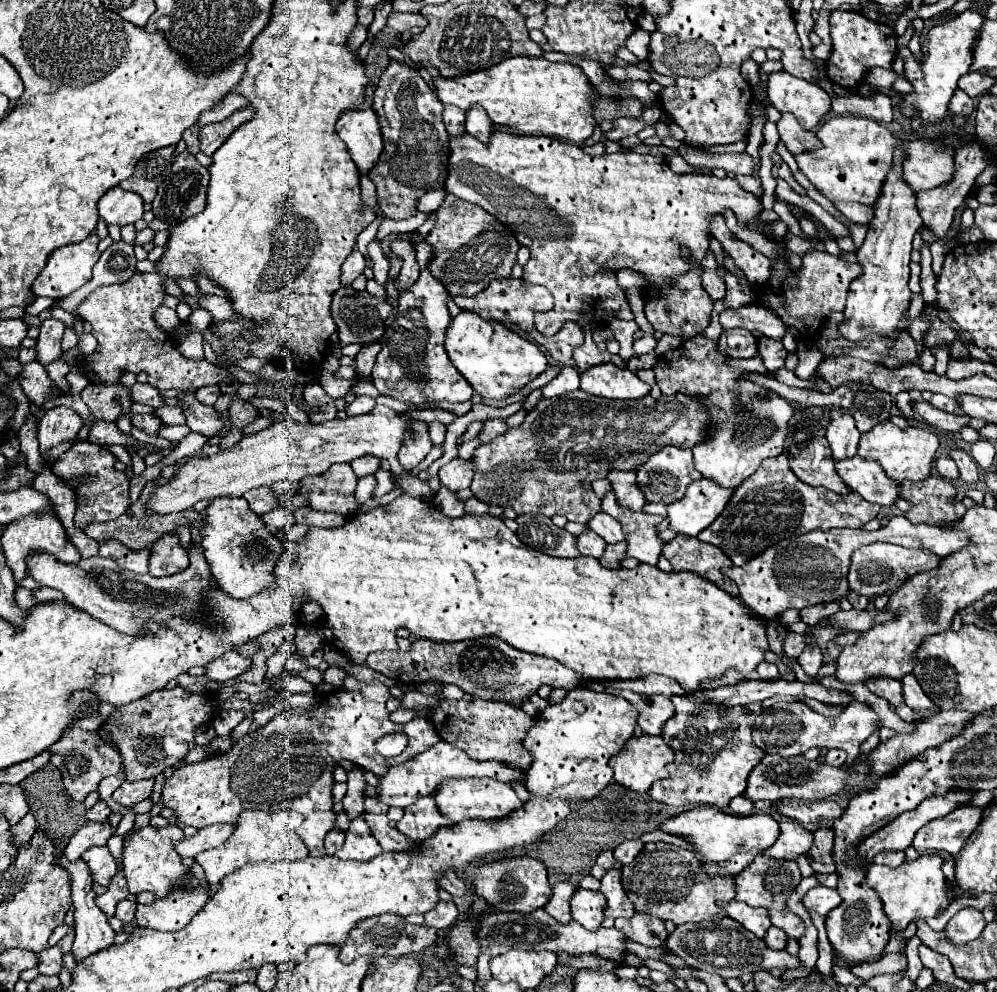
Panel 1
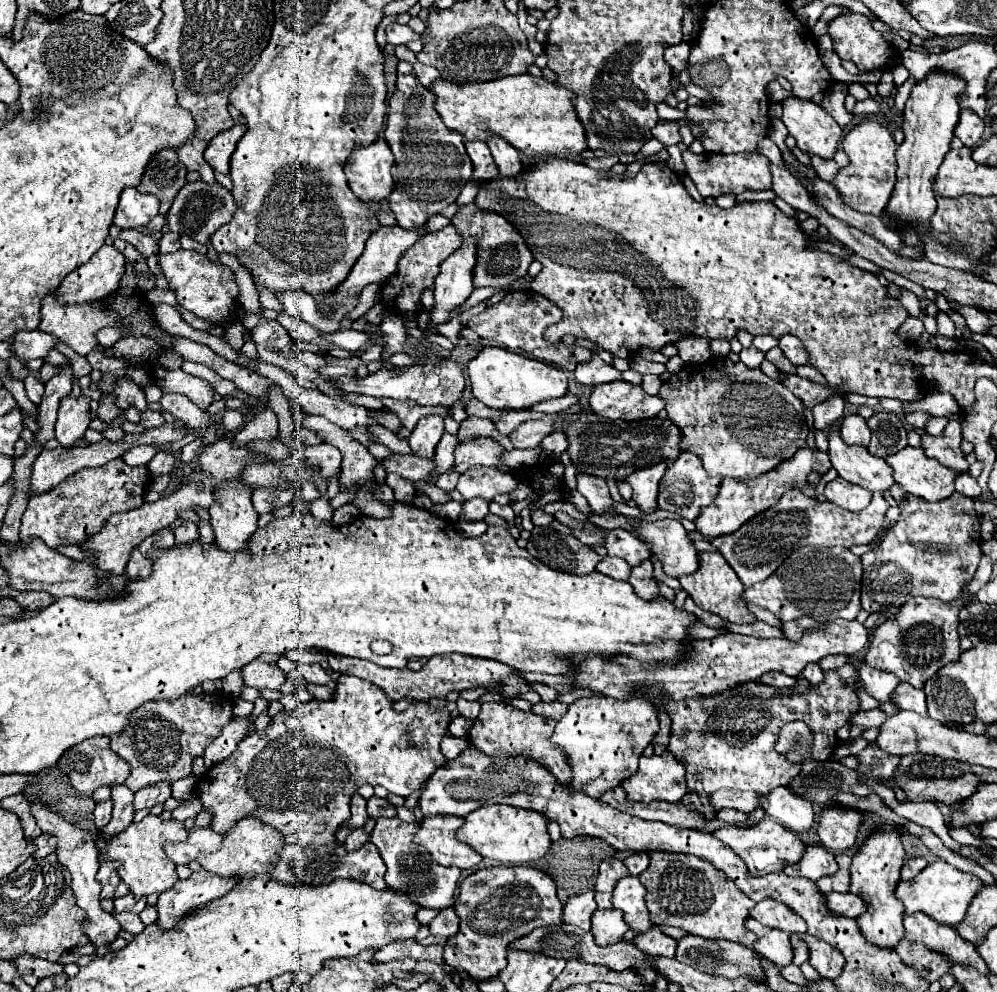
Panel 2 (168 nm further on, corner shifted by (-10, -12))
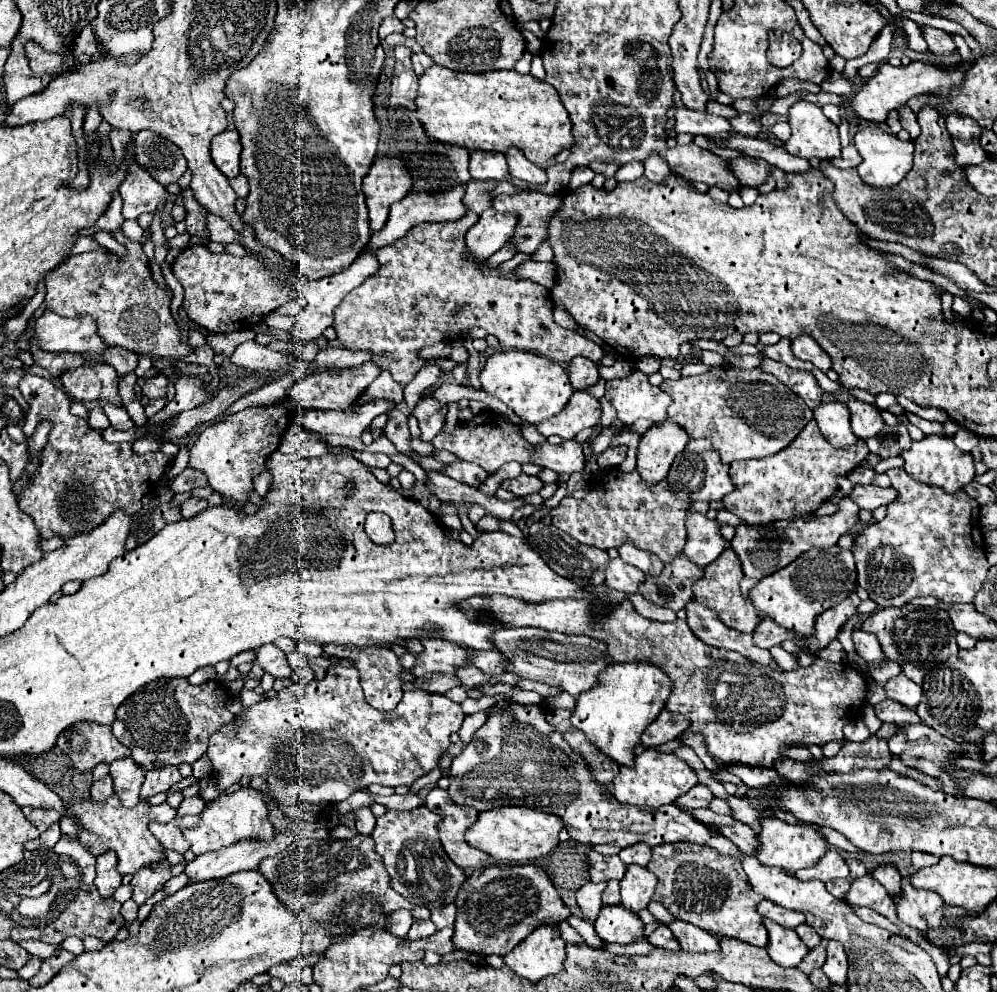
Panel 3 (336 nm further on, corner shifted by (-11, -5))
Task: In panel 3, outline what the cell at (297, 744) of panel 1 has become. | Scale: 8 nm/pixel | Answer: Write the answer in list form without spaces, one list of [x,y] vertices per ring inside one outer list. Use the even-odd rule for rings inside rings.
[[[332,665],[322,681],[312,681],[312,683],[308,683],[308,685],[304,685],[304,683],[292,683],[290,687],[278,691],[276,697],[272,697],[272,699],[262,699],[260,703],[256,703],[256,705],[252,705],[250,709],[246,709],[246,713],[244,713],[244,717],[242,717],[242,725],[240,725],[236,737],[234,737],[234,739],[224,739],[220,733],[214,733],[214,735],[210,737],[210,745],[208,745],[208,753],[206,753],[206,755],[210,757],[210,761],[212,761],[212,765],[214,765],[212,777],[214,777],[214,781],[216,781],[218,791],[226,791],[226,789],[232,787],[234,783],[240,783],[242,777],[254,777],[254,775],[258,775],[258,777],[262,777],[262,779],[268,783],[270,797],[276,799],[278,805],[282,805],[282,807],[286,807],[286,809],[292,809],[292,807],[302,805],[304,799],[312,799],[310,803],[316,803],[316,801],[314,801],[314,793],[312,793],[312,791],[316,791],[316,787],[318,787],[318,789],[332,789],[332,803],[338,803],[338,801],[348,799],[354,791],[366,789],[366,787],[372,785],[372,783],[388,785],[388,787],[412,785],[418,777],[426,775],[428,771],[432,771],[432,769],[438,765],[440,755],[442,755],[442,753],[448,749],[448,745],[450,745],[450,739],[448,739],[450,733],[460,729],[464,717],[466,717],[466,715],[464,715],[460,703],[450,701],[446,695],[426,693],[426,691],[414,687],[414,683],[404,683],[404,697],[402,697],[402,701],[396,705],[396,709],[392,709],[392,711],[388,711],[388,713],[386,713],[386,711],[384,711],[384,713],[382,713],[382,711],[376,711],[376,709],[370,707],[370,705],[366,703],[366,699],[364,699],[364,691],[362,691],[362,687],[360,687],[360,679],[358,679],[356,667]]]

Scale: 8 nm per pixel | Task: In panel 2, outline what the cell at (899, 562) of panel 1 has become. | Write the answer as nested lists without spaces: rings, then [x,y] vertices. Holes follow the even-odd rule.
[[[897,484],[891,486],[891,494],[901,514],[885,532],[881,542],[861,556],[861,606],[867,612],[877,612],[883,606],[897,608],[913,596],[937,598],[943,602],[957,600],[961,596],[961,588],[971,582],[981,560],[981,520],[973,508],[973,500],[955,492],[951,498],[927,502],[901,490]]]

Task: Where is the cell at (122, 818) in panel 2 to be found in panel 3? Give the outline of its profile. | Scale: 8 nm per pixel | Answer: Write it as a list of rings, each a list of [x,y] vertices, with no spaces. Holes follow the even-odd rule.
[[[126,757],[126,759],[116,759],[110,765],[110,777],[114,779],[114,793],[118,795],[120,803],[128,809],[136,807],[140,803],[140,785],[144,781],[144,771],[136,767],[136,763]]]

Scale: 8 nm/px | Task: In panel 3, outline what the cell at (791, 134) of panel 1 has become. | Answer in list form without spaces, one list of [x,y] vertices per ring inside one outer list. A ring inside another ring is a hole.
[[[850,143],[848,147],[842,149],[842,155],[836,157],[836,159],[830,159],[832,165],[840,167],[840,169],[848,169],[848,167],[856,167],[860,163],[860,155],[856,151],[856,147]]]

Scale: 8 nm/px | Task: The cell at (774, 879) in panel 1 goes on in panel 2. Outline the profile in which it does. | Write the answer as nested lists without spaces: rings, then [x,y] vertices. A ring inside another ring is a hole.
[[[775,900],[757,902],[755,908],[751,910],[751,918],[755,918],[765,926],[771,926],[789,934],[803,934],[807,930],[807,924],[797,914],[791,914],[791,910],[783,906],[783,902],[775,902]]]

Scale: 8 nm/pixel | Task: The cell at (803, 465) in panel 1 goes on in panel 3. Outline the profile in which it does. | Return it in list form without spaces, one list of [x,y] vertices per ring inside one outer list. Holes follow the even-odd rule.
[[[854,485],[848,497],[852,501],[856,501],[856,505],[860,509],[872,511],[880,505],[890,505],[896,497],[896,491],[892,487],[882,489],[882,487],[876,487],[876,485]]]

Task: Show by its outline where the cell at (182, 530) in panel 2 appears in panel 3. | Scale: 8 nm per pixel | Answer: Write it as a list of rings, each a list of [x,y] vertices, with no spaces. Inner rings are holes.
[[[190,497],[190,499],[186,499],[186,501],[182,503],[180,511],[182,511],[182,517],[184,517],[184,519],[192,519],[192,517],[196,517],[198,513],[202,513],[206,507],[208,507],[208,503],[206,503],[204,499]]]

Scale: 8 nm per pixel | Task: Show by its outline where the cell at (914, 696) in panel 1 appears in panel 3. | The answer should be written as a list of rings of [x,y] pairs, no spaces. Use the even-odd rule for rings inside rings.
[[[900,673],[888,681],[886,693],[888,693],[888,699],[898,701],[908,709],[916,709],[916,705],[920,703],[920,697],[922,697],[922,687]]]

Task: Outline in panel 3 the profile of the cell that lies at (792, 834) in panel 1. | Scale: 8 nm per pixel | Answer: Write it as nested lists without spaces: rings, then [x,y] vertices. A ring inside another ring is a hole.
[[[826,851],[824,859],[820,859],[820,863],[816,863],[816,867],[810,869],[800,869],[794,873],[798,879],[808,881],[808,879],[820,879],[820,881],[832,881],[838,877],[846,877],[848,875],[848,865],[844,863],[844,859],[836,853],[836,851]]]

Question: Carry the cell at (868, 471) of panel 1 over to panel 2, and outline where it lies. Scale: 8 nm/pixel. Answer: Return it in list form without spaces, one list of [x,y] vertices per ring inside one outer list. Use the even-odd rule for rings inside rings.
[[[837,430],[829,432],[829,456],[839,476],[871,492],[883,492],[893,484],[891,466],[883,458],[871,456],[865,446],[849,446]]]

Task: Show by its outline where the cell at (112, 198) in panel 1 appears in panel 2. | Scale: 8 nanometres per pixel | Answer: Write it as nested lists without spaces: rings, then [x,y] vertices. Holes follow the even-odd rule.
[[[125,188],[115,212],[115,224],[123,228],[141,228],[157,216],[159,200],[153,194],[141,194],[137,188]]]

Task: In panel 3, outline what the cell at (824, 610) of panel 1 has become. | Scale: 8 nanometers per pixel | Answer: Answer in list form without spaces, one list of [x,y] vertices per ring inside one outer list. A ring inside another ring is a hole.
[[[766,617],[756,625],[756,631],[754,631],[754,643],[762,649],[770,649],[794,637],[796,637],[794,631],[784,631],[778,623],[772,623],[772,619],[766,619]]]

